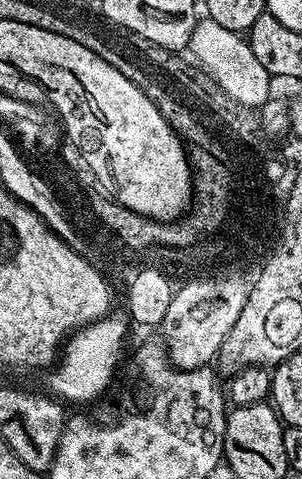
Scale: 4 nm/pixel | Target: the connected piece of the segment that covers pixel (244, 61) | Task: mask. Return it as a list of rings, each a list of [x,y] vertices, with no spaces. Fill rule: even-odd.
[[[203,16],[196,21],[187,48],[201,69],[209,73],[215,84],[235,102],[257,110],[270,101],[273,78],[254,57],[250,43],[240,33],[227,30],[211,17]]]

